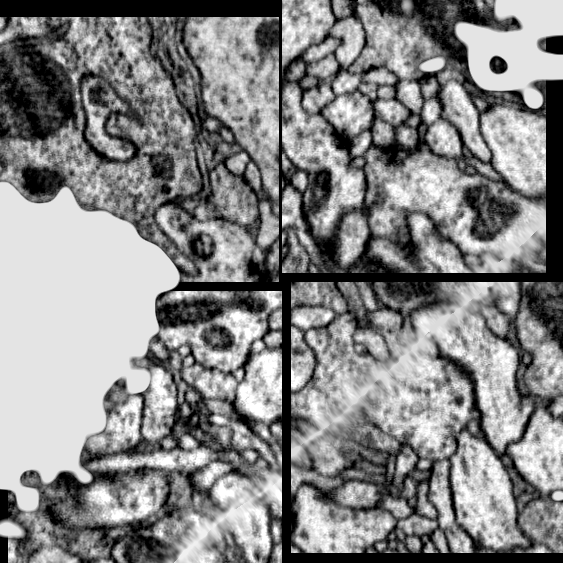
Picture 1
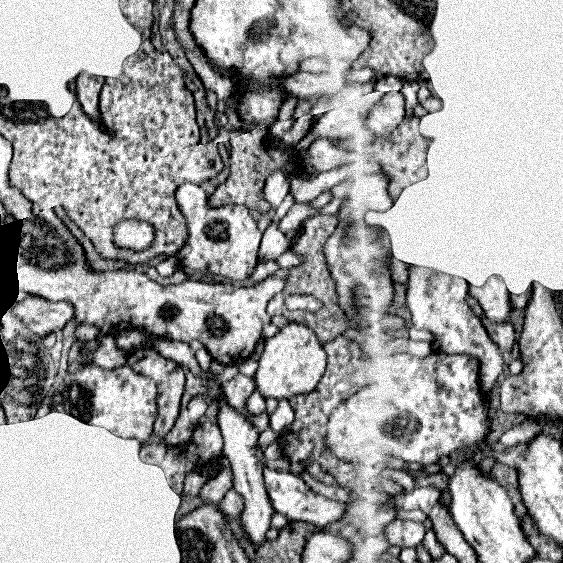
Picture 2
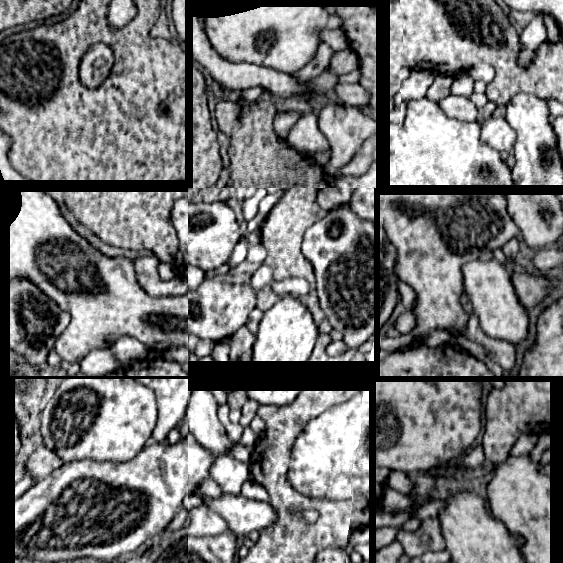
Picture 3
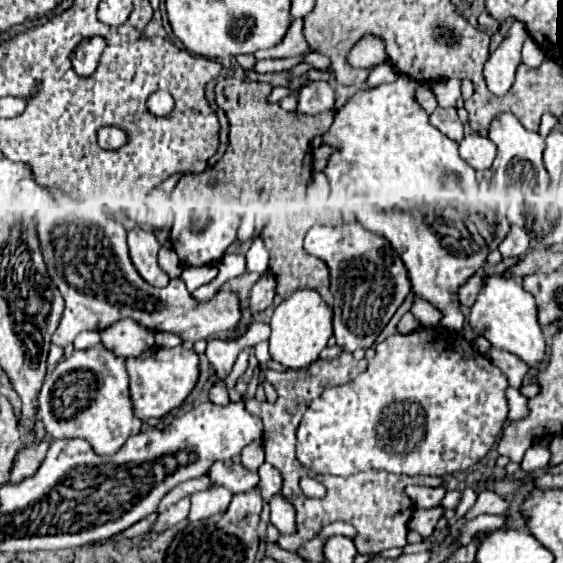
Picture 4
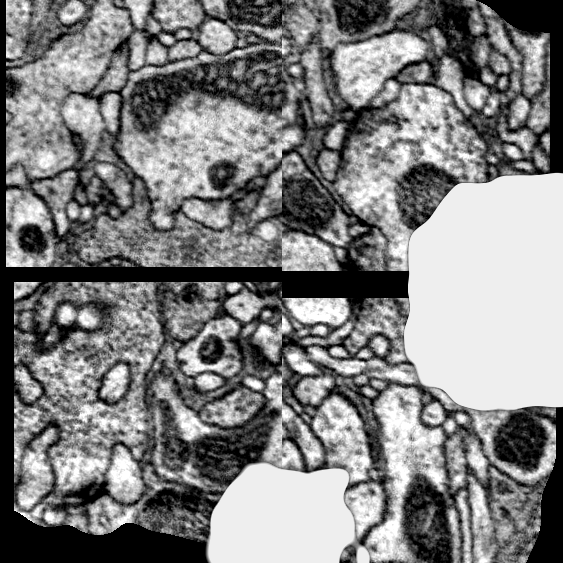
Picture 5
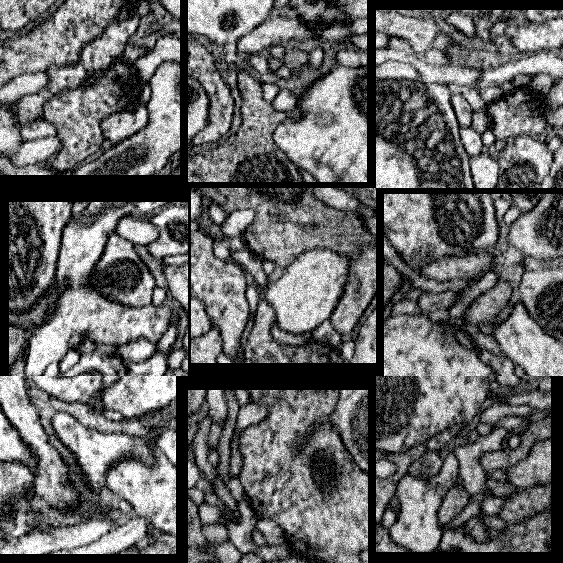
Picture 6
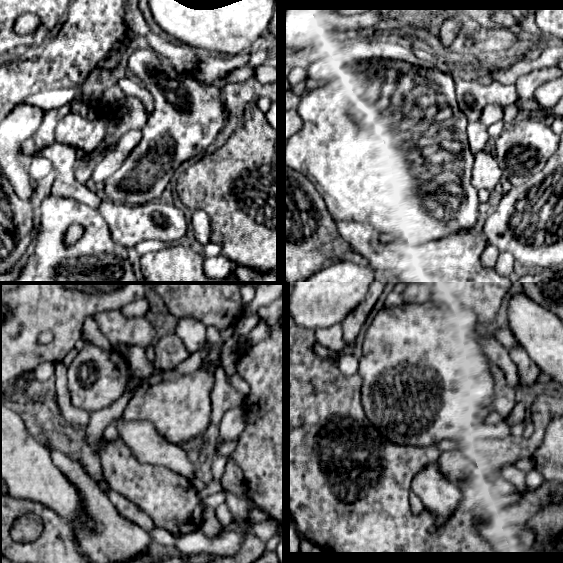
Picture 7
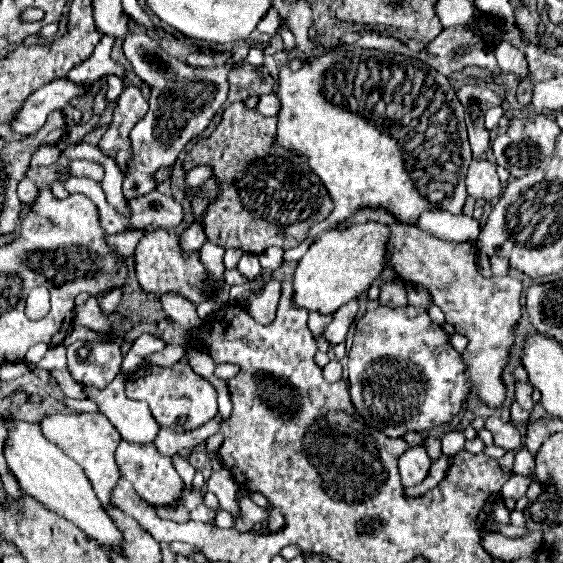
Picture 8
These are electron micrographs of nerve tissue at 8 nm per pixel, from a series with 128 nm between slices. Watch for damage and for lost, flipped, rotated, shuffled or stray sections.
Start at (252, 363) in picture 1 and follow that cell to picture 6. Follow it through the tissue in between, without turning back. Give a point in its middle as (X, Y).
(306, 296)

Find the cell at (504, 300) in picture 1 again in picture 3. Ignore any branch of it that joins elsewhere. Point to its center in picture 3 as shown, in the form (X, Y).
(530, 290)

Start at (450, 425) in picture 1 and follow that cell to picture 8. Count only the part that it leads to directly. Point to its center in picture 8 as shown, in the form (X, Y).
(404, 377)

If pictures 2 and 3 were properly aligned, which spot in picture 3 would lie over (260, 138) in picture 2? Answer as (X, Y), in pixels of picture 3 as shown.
(253, 150)

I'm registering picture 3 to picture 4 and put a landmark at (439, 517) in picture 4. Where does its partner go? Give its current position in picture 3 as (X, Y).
(417, 511)

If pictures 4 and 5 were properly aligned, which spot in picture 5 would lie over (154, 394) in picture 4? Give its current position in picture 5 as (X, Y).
(348, 458)

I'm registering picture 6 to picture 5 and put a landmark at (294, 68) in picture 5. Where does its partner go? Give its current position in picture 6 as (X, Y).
(492, 261)

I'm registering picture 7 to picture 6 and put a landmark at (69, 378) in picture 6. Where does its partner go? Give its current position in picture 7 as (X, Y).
(86, 401)

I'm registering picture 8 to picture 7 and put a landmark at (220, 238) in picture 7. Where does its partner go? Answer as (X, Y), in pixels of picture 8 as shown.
(223, 229)

